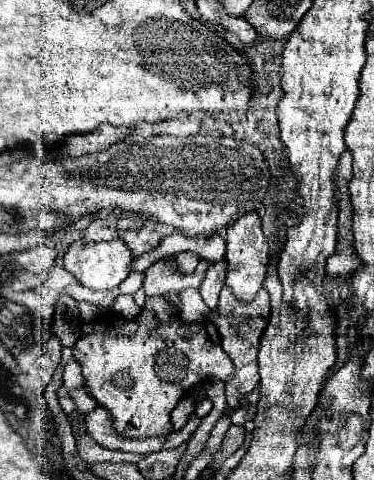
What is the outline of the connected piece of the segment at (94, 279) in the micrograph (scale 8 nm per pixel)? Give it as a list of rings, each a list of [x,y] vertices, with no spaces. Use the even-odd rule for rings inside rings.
[[[116,238],[110,242],[72,242],[66,256],[64,256],[64,268],[76,276],[76,280],[86,286],[86,288],[94,288],[94,290],[112,290],[118,288],[128,274],[132,272],[132,262],[134,256],[130,254],[130,248],[126,248],[126,244]]]

